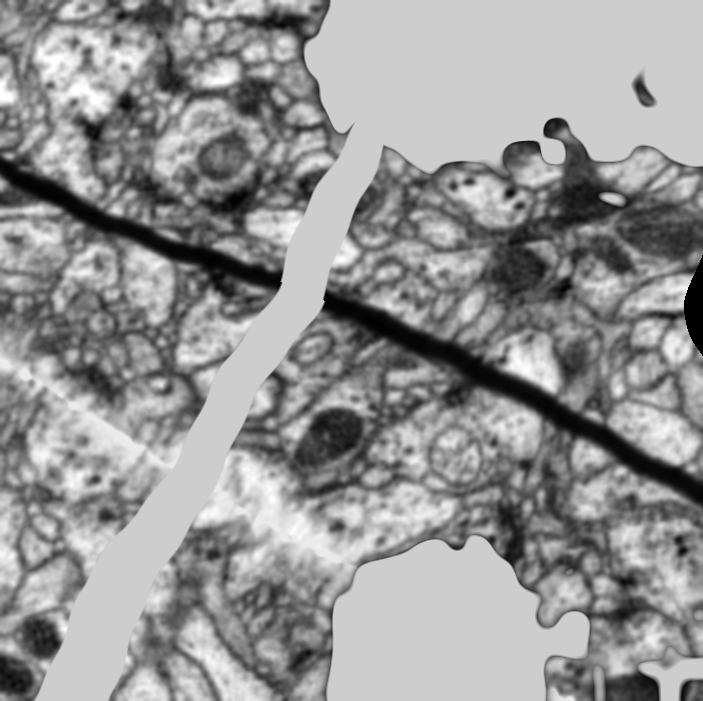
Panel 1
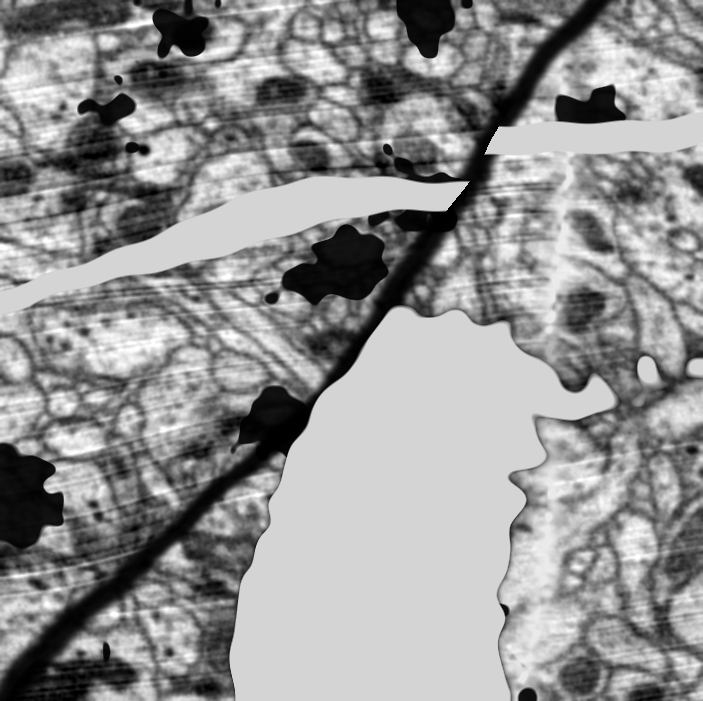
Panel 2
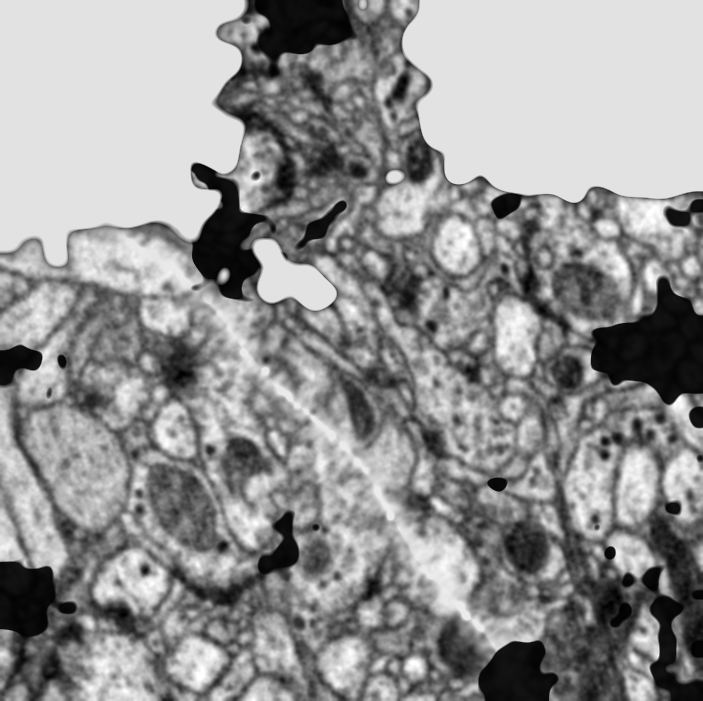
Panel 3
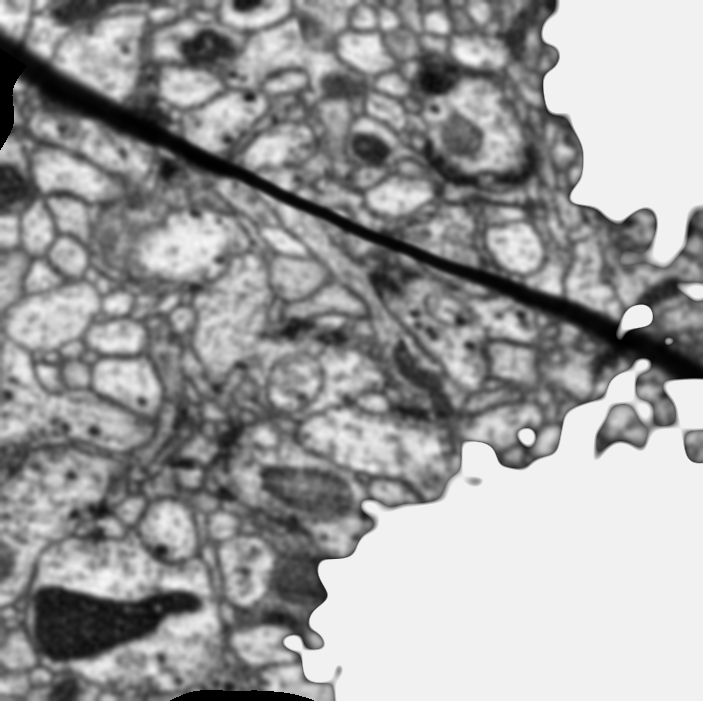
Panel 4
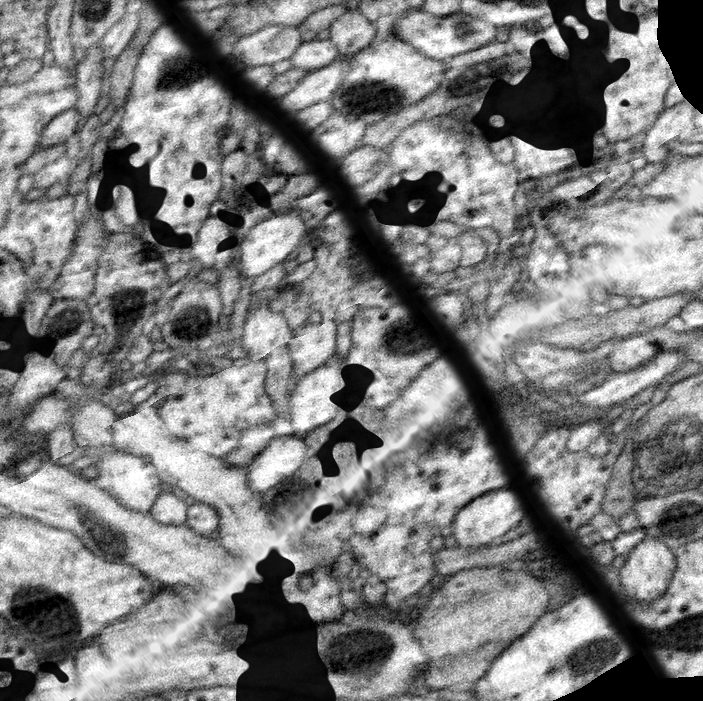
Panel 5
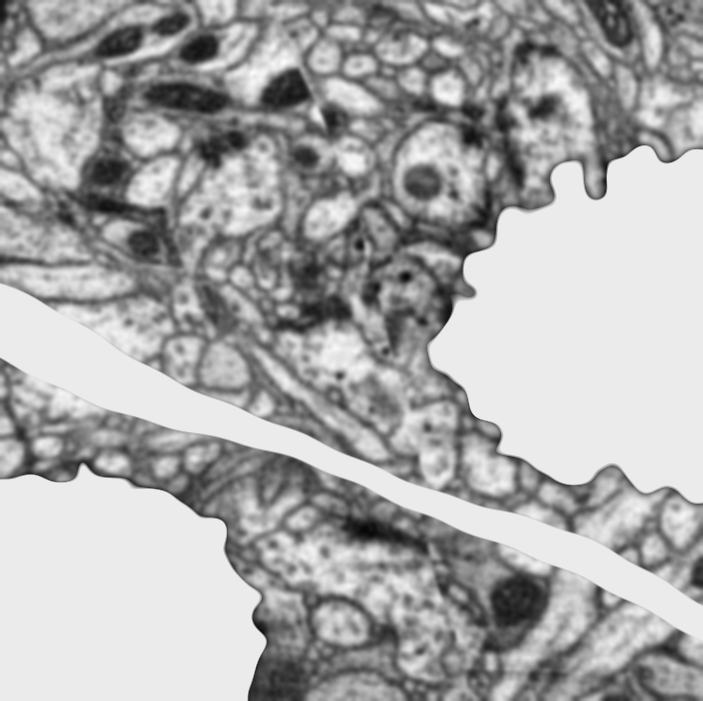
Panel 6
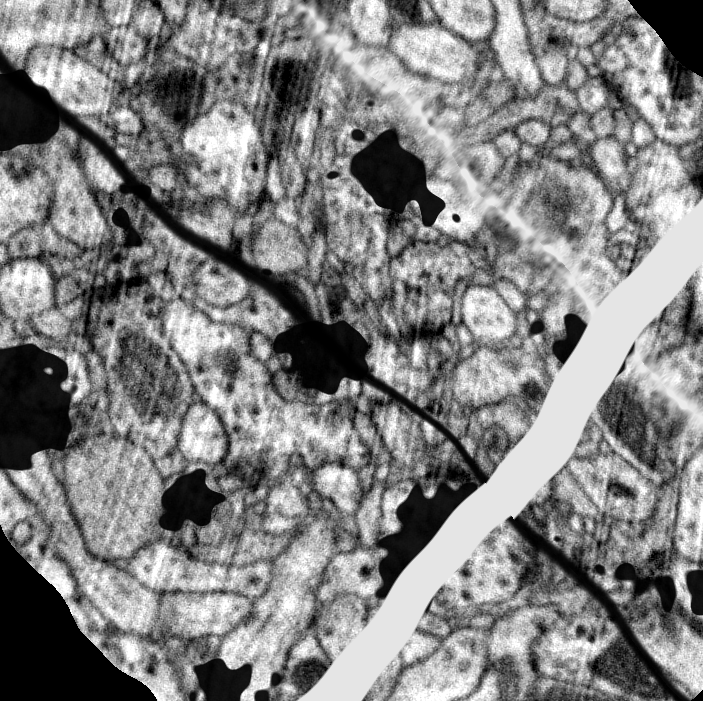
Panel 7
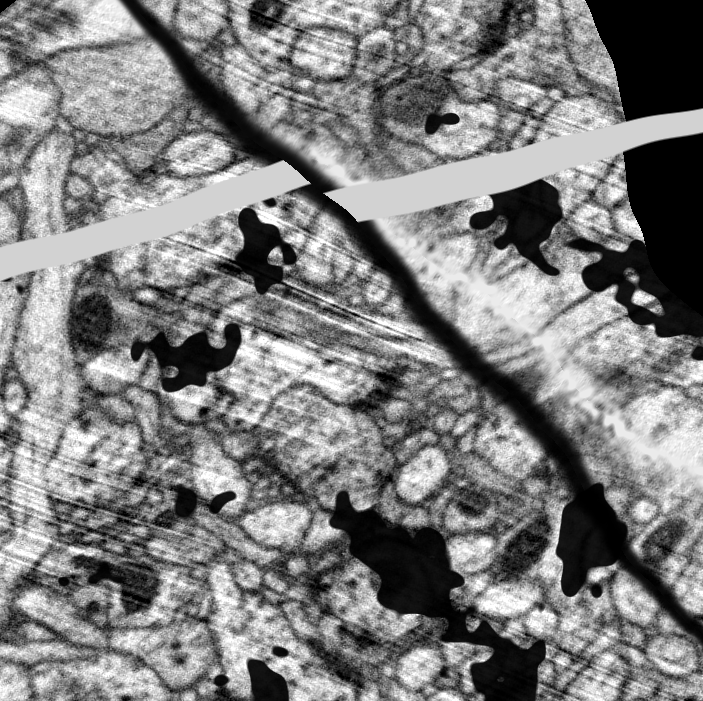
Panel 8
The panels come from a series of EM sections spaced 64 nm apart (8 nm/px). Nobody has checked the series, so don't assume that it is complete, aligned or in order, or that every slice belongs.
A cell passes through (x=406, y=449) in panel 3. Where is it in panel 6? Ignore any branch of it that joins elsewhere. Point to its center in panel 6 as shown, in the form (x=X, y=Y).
(x=223, y=366)

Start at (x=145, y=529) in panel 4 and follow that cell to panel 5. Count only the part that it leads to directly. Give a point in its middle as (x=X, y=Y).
(x=646, y=572)

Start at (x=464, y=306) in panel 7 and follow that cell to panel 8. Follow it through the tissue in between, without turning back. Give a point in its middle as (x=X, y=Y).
(x=284, y=524)

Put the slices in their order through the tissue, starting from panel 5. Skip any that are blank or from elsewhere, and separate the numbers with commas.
5, 6, 8, 2, 4, 1, 7, 3

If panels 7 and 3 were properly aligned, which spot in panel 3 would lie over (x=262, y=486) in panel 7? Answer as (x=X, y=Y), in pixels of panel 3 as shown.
(x=170, y=350)

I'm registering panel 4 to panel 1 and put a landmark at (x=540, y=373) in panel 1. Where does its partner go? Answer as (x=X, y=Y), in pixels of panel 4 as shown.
(x=180, y=247)

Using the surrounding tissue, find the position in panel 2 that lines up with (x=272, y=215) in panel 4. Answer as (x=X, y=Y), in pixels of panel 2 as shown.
(x=220, y=314)

